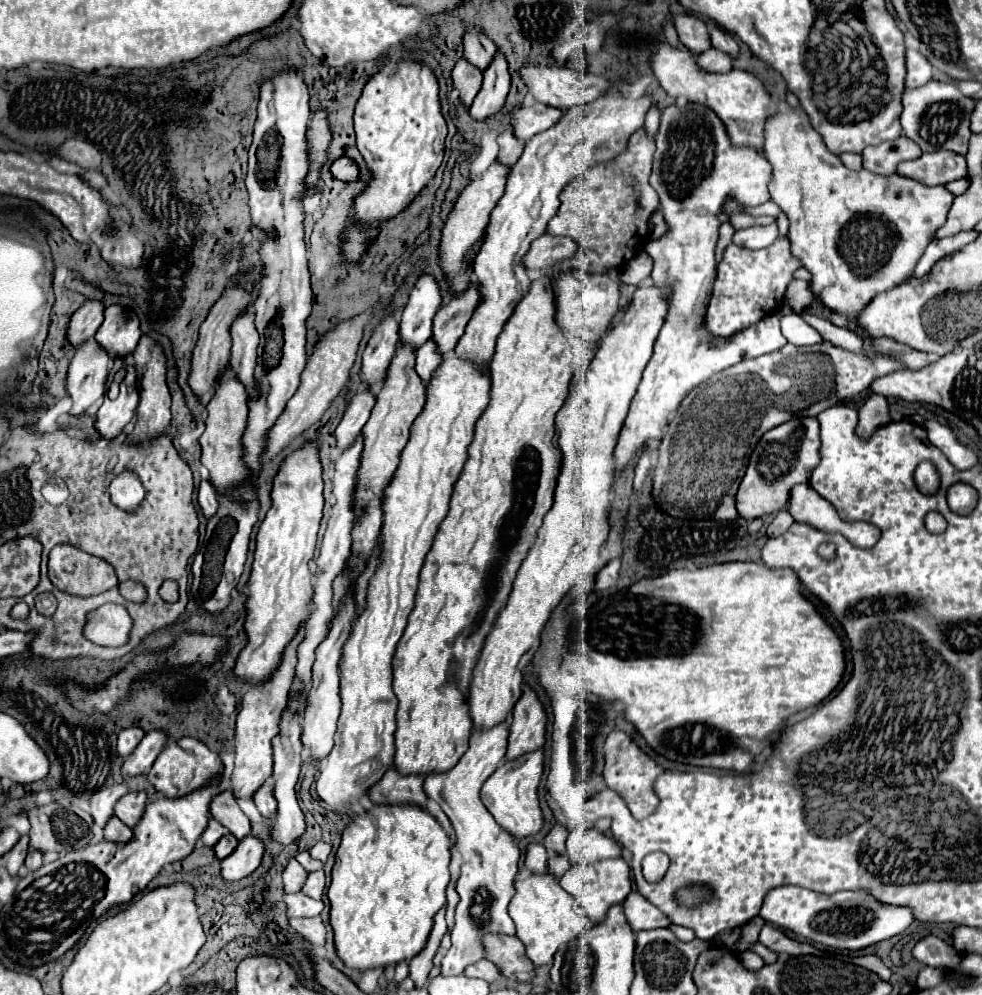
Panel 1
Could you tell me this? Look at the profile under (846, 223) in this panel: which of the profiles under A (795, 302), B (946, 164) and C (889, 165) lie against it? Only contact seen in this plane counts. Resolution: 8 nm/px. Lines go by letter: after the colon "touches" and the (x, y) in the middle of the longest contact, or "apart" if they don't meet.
A: touches (811, 291)
B: touches (918, 181)
C: touches (878, 173)

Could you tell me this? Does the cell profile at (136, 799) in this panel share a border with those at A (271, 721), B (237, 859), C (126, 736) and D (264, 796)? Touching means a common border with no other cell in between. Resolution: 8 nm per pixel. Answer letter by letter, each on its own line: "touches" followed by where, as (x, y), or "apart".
A: apart
B: apart
C: apart
D: apart

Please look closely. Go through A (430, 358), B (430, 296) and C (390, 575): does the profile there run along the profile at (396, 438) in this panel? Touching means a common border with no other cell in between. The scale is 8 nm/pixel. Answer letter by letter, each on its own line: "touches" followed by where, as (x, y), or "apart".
A: touches (416, 370)
B: touches (408, 345)
C: touches (406, 443)

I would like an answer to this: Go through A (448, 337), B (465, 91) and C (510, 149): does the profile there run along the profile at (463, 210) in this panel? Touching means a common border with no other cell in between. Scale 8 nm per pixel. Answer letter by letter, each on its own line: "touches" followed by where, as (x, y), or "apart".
A: touches (465, 291)
B: apart
C: touches (504, 163)

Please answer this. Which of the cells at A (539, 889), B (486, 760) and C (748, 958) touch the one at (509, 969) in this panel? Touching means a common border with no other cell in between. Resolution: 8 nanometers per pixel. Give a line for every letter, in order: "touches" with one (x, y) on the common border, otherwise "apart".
A: touches (525, 951)
B: touches (493, 933)
C: apart

